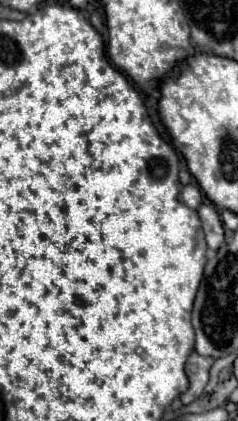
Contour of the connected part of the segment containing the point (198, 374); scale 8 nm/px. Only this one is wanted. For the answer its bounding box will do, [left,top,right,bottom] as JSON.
[181,349,213,405]

